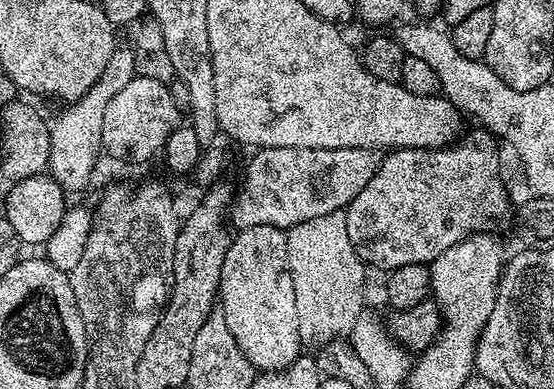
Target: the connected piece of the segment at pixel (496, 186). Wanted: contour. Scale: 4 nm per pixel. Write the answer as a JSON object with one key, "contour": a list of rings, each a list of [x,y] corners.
{"contour":[[[482,127],[468,128],[462,134],[458,143],[452,143],[441,149],[397,149],[388,152],[386,156],[379,162],[379,169],[373,175],[373,179],[369,179],[369,183],[365,183],[365,187],[361,187],[359,194],[351,200],[351,204],[347,206],[345,212],[347,215],[347,226],[349,227],[349,243],[353,243],[353,251],[357,251],[357,255],[365,263],[376,265],[382,271],[390,271],[397,267],[405,267],[409,263],[417,263],[418,265],[427,265],[433,259],[437,259],[437,255],[441,255],[441,251],[449,251],[449,247],[453,247],[453,243],[461,243],[466,237],[471,237],[475,233],[496,232],[495,228],[502,223],[503,220],[510,218],[513,213],[513,205],[511,209],[511,201],[507,198],[507,189],[503,186],[503,177],[499,174],[499,149],[495,134],[489,132],[488,129]]]}

